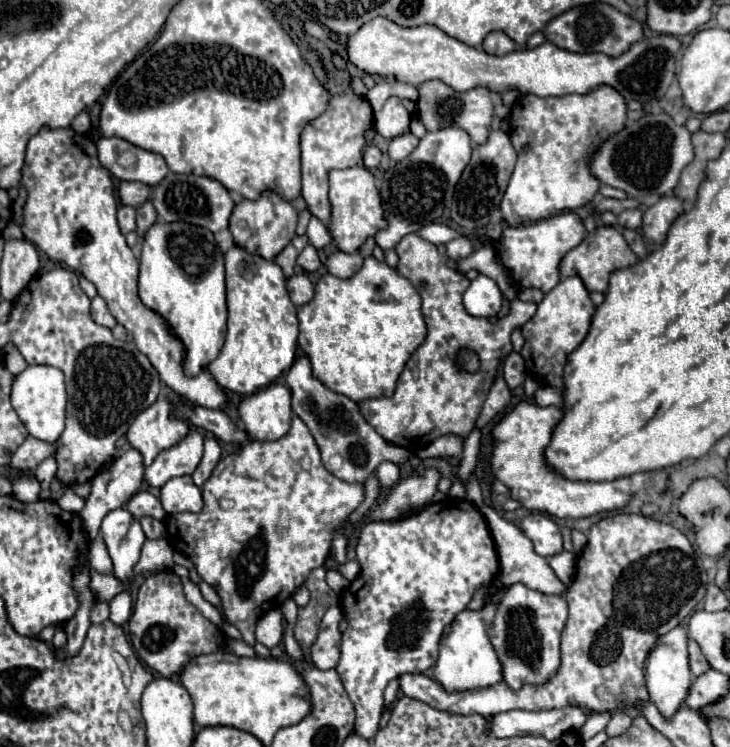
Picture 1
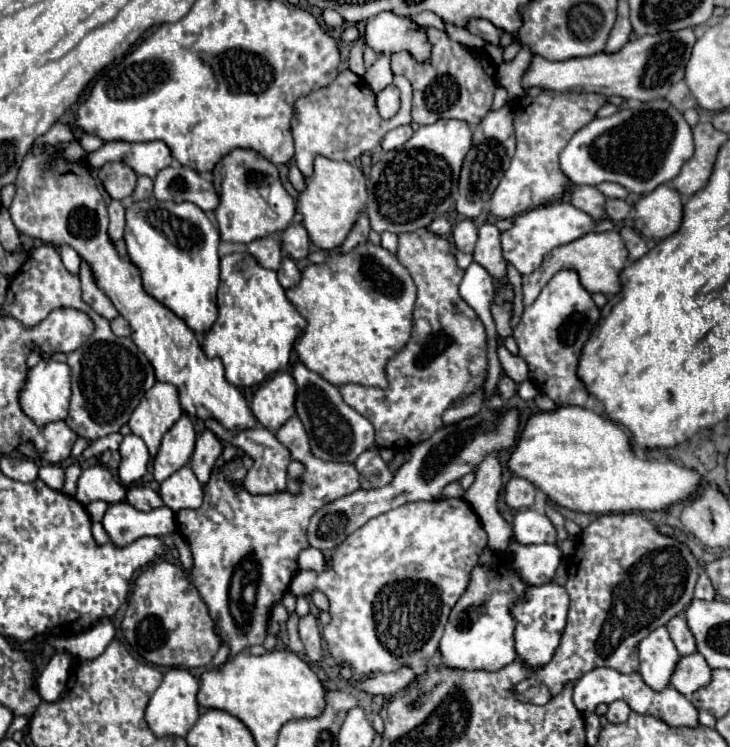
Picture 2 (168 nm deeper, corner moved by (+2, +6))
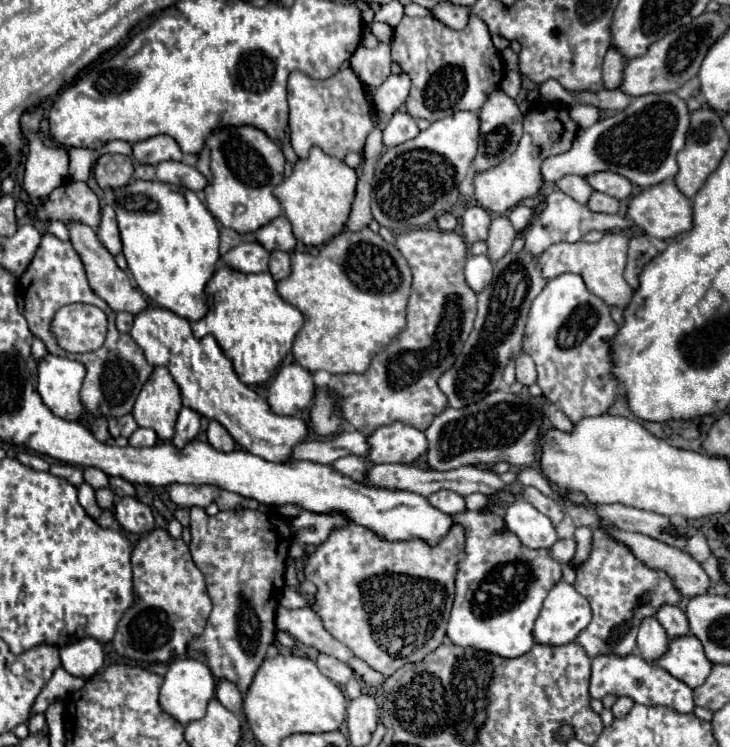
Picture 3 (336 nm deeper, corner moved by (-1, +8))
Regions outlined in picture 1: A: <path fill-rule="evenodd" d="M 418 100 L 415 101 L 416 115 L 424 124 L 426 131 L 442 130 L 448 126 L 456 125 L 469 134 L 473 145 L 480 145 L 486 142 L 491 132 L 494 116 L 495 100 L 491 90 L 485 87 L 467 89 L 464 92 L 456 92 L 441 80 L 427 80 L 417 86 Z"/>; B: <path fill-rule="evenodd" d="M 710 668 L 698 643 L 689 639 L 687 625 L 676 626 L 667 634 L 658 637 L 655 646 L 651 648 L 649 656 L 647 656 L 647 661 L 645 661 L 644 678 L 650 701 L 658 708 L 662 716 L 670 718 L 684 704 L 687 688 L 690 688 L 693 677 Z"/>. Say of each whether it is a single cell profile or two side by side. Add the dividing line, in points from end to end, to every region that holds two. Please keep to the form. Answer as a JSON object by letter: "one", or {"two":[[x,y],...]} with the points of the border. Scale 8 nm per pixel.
{"A":"one","B":{"two":[[689,639],[686,644],[686,651],[688,665],[693,676]]}}

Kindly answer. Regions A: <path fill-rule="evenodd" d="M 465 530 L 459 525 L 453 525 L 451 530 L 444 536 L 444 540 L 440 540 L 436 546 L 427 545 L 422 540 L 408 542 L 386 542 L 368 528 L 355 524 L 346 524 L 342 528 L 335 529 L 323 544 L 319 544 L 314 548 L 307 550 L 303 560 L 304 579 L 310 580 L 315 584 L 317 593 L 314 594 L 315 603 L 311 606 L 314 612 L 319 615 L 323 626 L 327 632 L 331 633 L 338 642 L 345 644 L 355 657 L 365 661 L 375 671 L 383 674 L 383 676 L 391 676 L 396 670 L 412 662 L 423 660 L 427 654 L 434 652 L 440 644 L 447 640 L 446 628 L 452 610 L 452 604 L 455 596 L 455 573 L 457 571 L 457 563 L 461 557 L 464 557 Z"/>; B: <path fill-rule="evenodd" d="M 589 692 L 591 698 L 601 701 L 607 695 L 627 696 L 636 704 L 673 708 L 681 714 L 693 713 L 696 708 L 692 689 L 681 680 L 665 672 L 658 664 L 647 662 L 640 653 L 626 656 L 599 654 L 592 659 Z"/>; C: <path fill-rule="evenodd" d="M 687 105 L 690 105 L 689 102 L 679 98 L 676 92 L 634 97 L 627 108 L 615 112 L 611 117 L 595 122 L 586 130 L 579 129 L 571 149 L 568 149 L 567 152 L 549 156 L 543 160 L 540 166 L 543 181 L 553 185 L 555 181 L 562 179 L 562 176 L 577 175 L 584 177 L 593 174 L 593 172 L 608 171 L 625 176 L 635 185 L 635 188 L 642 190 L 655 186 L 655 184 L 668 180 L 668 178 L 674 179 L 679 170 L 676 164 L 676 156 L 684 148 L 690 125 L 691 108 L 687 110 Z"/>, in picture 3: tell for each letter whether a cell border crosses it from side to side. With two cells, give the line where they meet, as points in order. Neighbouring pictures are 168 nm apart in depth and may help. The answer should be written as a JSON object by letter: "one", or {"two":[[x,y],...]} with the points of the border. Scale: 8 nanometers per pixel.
{"A":"one","B":"one","C":"one"}

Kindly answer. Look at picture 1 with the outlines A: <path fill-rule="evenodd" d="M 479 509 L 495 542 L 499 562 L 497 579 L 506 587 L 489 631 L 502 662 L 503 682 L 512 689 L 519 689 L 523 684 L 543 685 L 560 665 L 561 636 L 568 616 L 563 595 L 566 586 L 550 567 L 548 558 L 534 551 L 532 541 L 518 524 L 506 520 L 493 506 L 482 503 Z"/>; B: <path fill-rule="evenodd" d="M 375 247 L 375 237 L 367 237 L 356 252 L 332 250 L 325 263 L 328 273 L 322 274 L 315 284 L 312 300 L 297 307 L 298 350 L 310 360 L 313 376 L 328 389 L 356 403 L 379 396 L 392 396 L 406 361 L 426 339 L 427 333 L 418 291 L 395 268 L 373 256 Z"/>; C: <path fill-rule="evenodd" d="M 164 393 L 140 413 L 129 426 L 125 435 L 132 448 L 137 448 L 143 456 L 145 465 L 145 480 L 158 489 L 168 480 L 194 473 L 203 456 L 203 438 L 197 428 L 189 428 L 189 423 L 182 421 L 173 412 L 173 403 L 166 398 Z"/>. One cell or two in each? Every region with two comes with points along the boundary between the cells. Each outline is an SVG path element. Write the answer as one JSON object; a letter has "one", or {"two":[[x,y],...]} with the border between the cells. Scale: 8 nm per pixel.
{"A":{"two":[[506,588],[511,583],[519,582],[544,593],[562,595]]},"B":{"two":[[372,256],[368,255],[349,277],[342,278],[328,273]]},"C":{"two":[[189,428],[176,443],[163,449],[145,467]]}}

